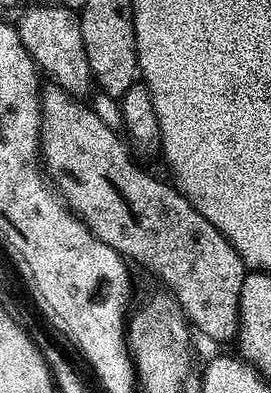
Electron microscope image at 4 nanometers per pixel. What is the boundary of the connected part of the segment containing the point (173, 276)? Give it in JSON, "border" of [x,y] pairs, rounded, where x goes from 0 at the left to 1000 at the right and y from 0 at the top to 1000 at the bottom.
{"border":[[[181,219],[159,226],[148,247],[148,382],[155,389],[155,417],[170,430],[173,445],[185,450],[188,466],[210,489],[236,504],[240,519],[266,532],[277,547],[295,552],[306,570],[325,578],[339,593],[354,598],[369,613],[391,626],[406,626],[424,641],[439,641],[446,651],[469,656],[491,674],[520,672],[531,682],[550,682],[598,720],[609,723],[616,740],[664,776],[664,786],[679,799],[690,822],[712,837],[723,835],[768,865],[841,865],[852,868],[871,850],[871,832],[886,824],[886,740],[893,738],[893,718],[908,700],[908,674],[900,662],[863,636],[863,626],[827,603],[790,573],[760,555],[745,555],[734,534],[679,501],[679,491],[631,466],[601,468],[576,448],[542,448],[509,420],[487,410],[472,392],[472,377],[450,359],[428,349],[428,336],[365,295],[354,285],[336,285],[317,267],[303,265],[284,247],[240,234],[210,219]]]}

